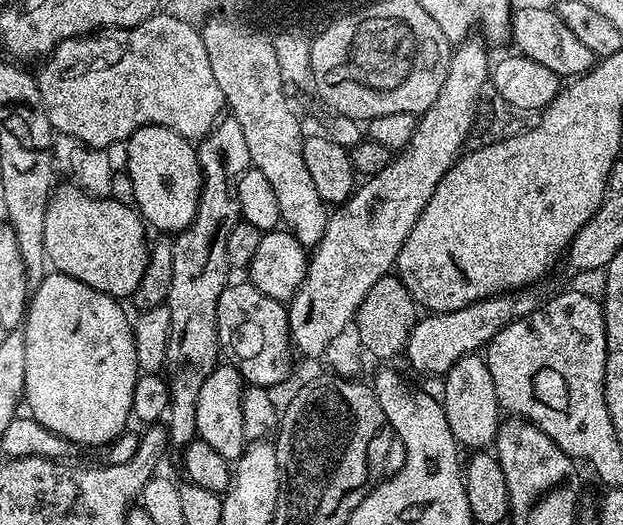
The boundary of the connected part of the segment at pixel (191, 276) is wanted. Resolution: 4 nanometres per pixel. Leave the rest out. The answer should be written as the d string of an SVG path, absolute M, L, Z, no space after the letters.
M230 115L217 121L216 126L204 136L199 142L198 152L204 180L200 188L200 202L192 222L175 234L172 243L174 275L166 302L170 311L170 339L166 343L164 360L168 382L166 424L171 444L177 447L197 440L198 395L202 392L202 383L206 383L206 375L216 369L221 356L216 316L218 295L222 295L222 291L230 283L226 235L230 235L230 227L234 227L242 219L236 180L252 163L242 127L238 127L238 123Z

